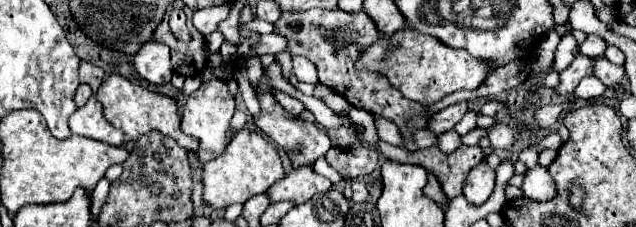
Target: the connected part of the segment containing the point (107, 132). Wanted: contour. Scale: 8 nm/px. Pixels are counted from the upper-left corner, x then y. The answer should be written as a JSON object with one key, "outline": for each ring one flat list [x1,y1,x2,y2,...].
{"outline":[[91,97,87,101,87,105,79,107,71,115,69,127,79,137,89,137,89,139,95,139,95,141,105,141,109,145,121,145,125,141,125,133,119,131,117,127,113,127,105,119,103,107,101,107,101,103,97,103,95,97]]}

